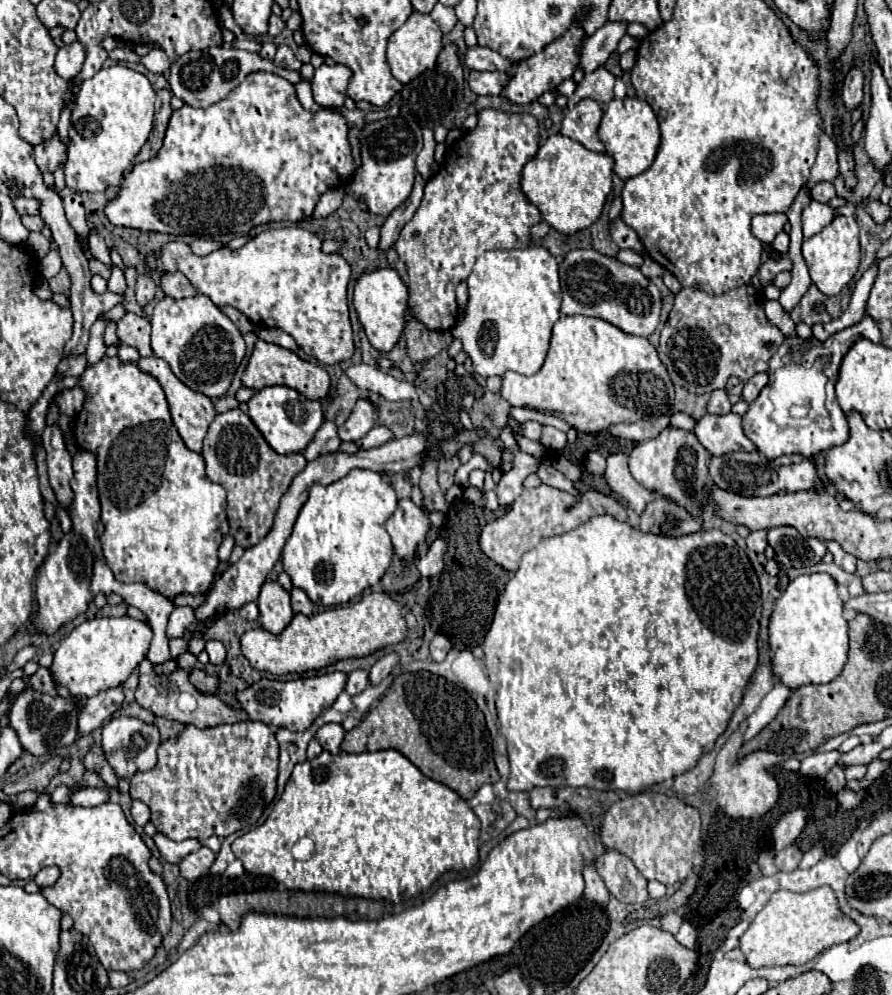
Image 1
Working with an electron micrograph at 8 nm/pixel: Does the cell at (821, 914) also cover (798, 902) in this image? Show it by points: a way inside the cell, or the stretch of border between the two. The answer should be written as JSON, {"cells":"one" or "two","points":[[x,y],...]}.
{"cells":"one","points":[[808,911]]}

